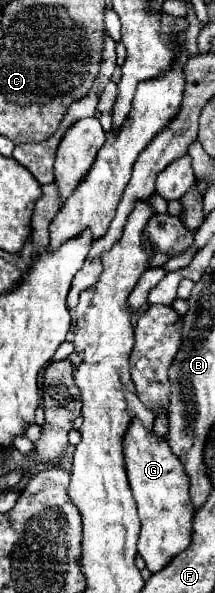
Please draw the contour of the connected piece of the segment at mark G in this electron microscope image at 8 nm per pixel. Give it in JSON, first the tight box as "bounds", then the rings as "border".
{"bounds":[123,420,195,574],"border":[[[139,420],[129,426],[123,444],[127,476],[141,518],[139,554],[145,560],[147,570],[155,574],[189,546],[189,528],[195,516],[195,508],[189,496],[189,476],[177,462],[177,456],[173,456],[167,440],[161,440],[153,432],[147,432]]]}

